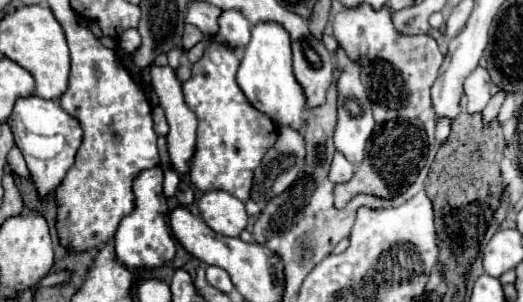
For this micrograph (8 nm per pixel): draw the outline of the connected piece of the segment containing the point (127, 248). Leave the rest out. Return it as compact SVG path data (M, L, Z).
M153 167L143 173L133 183L135 191L135 203L137 207L133 209L131 215L127 215L115 233L115 255L119 261L123 261L129 267L143 269L143 267L161 267L165 261L173 259L175 255L175 241L169 233L169 207L167 207L167 197L163 195L163 169Z

